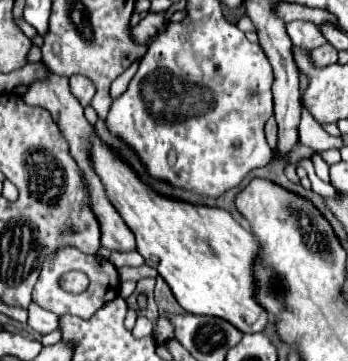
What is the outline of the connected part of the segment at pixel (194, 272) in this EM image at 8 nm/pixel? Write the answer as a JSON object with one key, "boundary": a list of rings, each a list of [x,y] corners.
{"boundary":[[[97,134],[91,138],[91,144],[91,160],[95,160],[95,172],[99,172],[99,178],[107,188],[107,196],[111,196],[111,204],[115,204],[129,230],[135,234],[137,252],[145,258],[145,264],[155,268],[159,276],[169,284],[179,306],[191,314],[219,316],[231,322],[243,334],[263,332],[269,324],[269,312],[257,302],[255,296],[253,264],[261,256],[261,246],[257,238],[249,230],[243,230],[243,226],[227,210],[193,206],[187,202],[159,196],[143,180],[139,180],[139,176],[119,156],[115,156],[115,152],[107,148],[97,138]]]}

